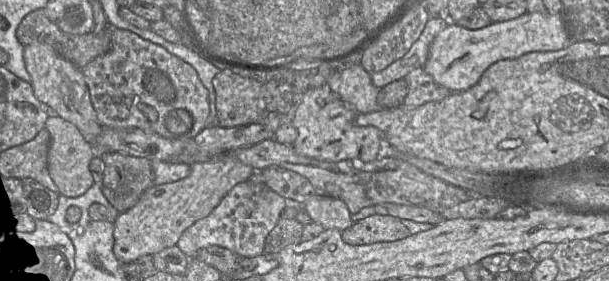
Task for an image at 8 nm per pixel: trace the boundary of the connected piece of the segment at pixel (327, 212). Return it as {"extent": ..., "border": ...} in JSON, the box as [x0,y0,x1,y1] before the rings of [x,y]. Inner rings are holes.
{"extent":[305,194,353,231],"border":[[[315,194],[305,202],[305,209],[312,222],[320,224],[323,229],[343,231],[353,224],[347,205],[336,198]]]}

